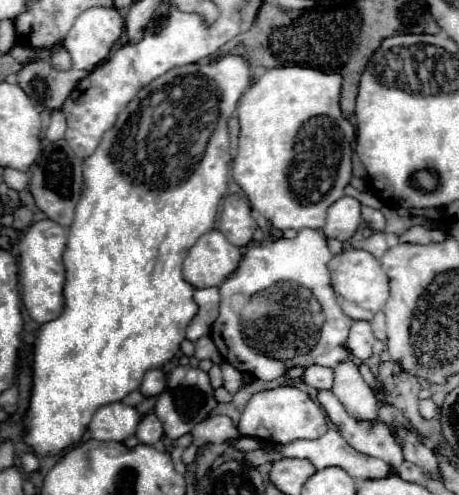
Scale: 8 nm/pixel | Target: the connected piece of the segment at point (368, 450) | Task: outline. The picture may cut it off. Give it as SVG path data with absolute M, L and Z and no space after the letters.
M318 391L318 401L338 427L342 437L360 453L386 461L388 465L400 467L404 463L402 443L394 431L384 423L384 429L364 429L362 421L356 421L346 413L342 403L330 391Z

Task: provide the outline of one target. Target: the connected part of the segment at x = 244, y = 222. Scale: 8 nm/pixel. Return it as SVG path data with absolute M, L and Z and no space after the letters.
M228 195L218 219L218 229L230 239L230 243L244 247L250 243L256 229L256 221L250 213L250 203L244 195Z

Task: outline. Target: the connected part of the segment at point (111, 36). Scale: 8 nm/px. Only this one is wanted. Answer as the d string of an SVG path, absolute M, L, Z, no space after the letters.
M92 7L84 11L62 41L72 55L72 67L92 71L108 57L112 45L122 35L122 27L124 19L116 9Z

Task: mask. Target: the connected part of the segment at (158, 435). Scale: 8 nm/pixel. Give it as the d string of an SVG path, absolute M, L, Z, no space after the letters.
M148 413L140 425L138 425L138 431L136 431L136 437L146 443L146 445L156 445L160 439L162 439L164 431L162 431L162 423L158 421L158 417L154 413Z

